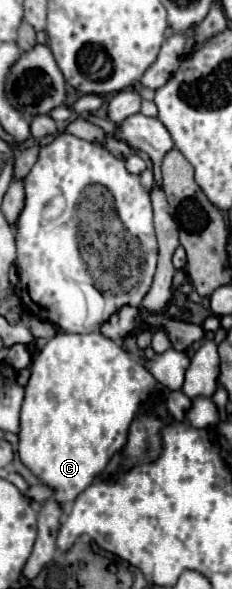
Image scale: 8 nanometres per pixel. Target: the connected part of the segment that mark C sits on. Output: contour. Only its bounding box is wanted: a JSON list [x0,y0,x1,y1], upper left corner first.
[19,331,155,503]

